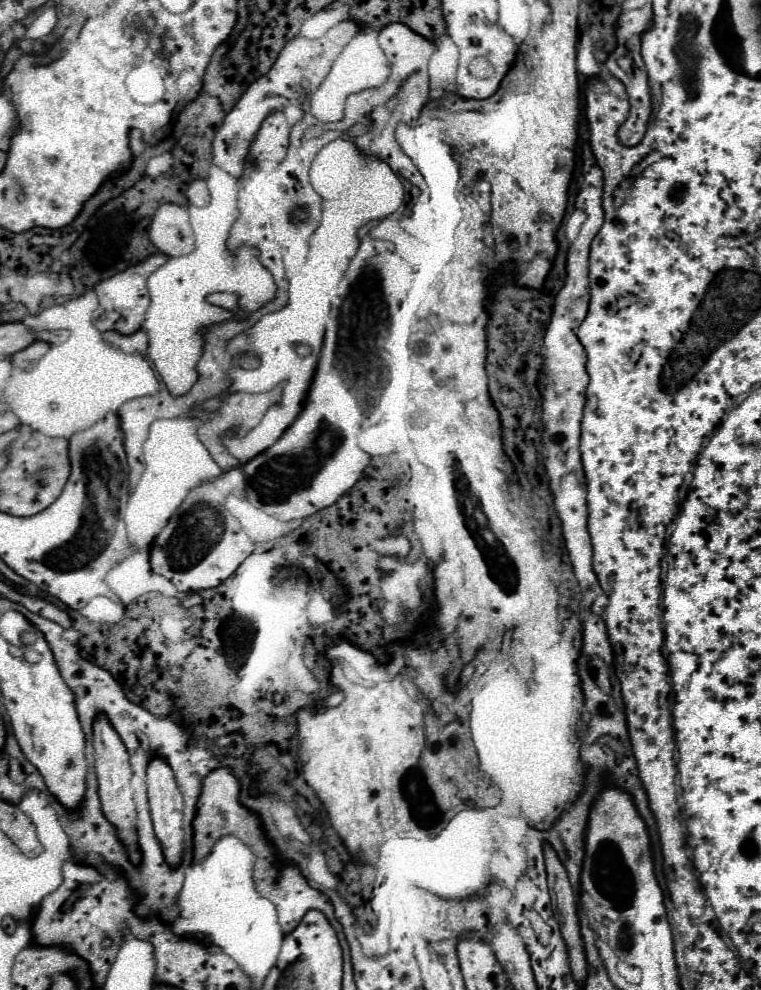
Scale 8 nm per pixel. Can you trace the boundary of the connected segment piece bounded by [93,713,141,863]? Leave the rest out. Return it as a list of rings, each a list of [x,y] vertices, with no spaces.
[[[99,713],[93,721],[93,747],[95,747],[95,771],[97,771],[97,779],[99,779],[99,799],[101,799],[103,813],[117,827],[117,835],[129,849],[131,861],[139,863],[141,855],[137,849],[137,829],[135,829],[137,811],[135,811],[135,803],[133,803],[133,789],[129,785],[129,781],[131,781],[129,753],[105,713]]]

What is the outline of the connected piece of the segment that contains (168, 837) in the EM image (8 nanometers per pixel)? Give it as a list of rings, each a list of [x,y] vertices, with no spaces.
[[[159,755],[151,757],[149,767],[147,767],[147,789],[149,789],[149,807],[151,807],[151,817],[153,817],[153,827],[155,827],[155,835],[163,845],[163,853],[165,859],[171,867],[179,865],[181,853],[183,853],[183,829],[181,829],[181,821],[183,821],[183,795],[175,783],[175,775],[173,769],[167,765],[167,761]]]

